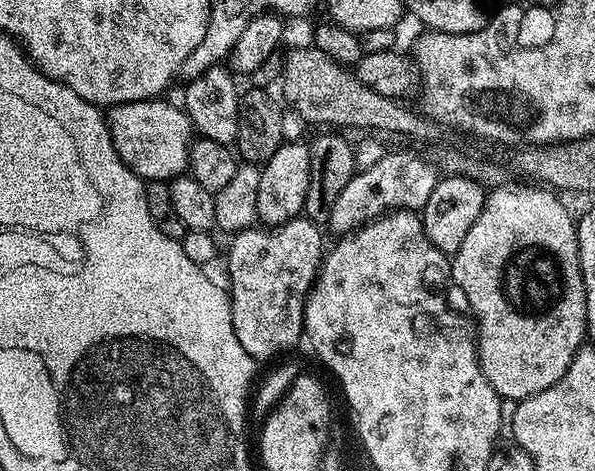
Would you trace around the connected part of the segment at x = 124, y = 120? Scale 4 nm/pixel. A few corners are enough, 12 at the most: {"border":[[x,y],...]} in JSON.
{"border":[[165,98],[108,111],[120,161],[143,181],[190,166],[191,121]]}

